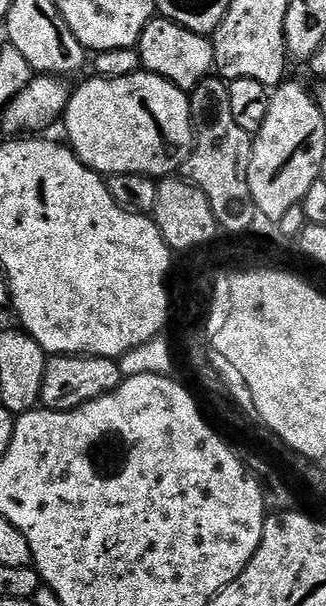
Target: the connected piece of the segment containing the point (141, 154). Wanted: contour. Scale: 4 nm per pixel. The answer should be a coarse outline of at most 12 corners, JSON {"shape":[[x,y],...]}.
{"shape":[[145,70],[71,91],[65,139],[106,178],[175,175],[189,95]]}

